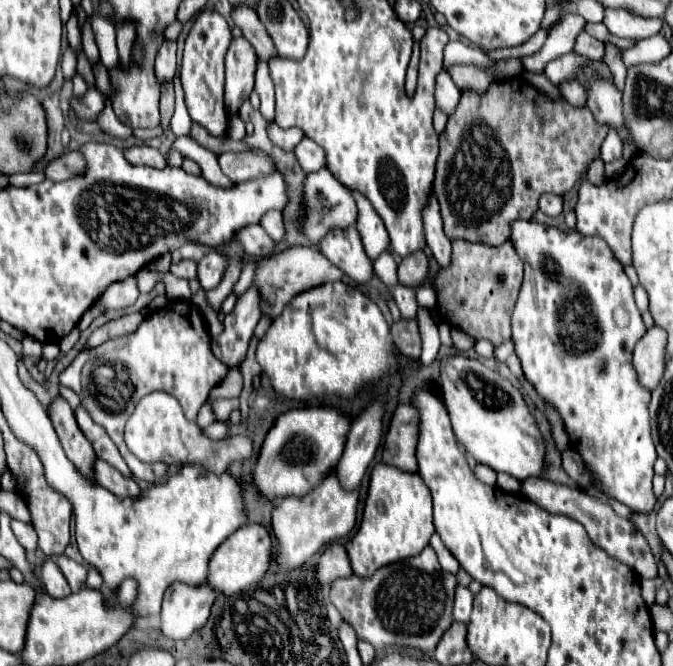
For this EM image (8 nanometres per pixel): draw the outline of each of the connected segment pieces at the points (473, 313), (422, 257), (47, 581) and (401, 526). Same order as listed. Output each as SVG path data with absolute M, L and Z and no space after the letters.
M455 240L453 242L453 260L451 266L445 270L439 270L437 280L431 284L437 292L437 310L443 322L461 328L475 340L489 340L495 346L507 342L511 338L511 314L513 306L517 302L519 286L523 280L523 262L517 256L515 248L511 242L505 242L501 246L489 246L481 242L465 242L465 240Z
M425 252L409 254L397 266L399 284L403 284L403 286L419 286L419 284L423 284L425 276L427 276L427 268L429 268L429 262L427 262Z
M47 560L41 568L41 580L45 584L47 594L51 594L51 598L65 598L67 594L71 594L71 588L65 580L65 576L61 574L59 566L53 560Z
M377 464L371 472L371 484L365 500L363 520L357 534L345 544L347 556L351 558L353 574L369 578L383 564L399 562L409 556L419 554L427 544L433 528L431 494L419 474L401 472L389 464Z

